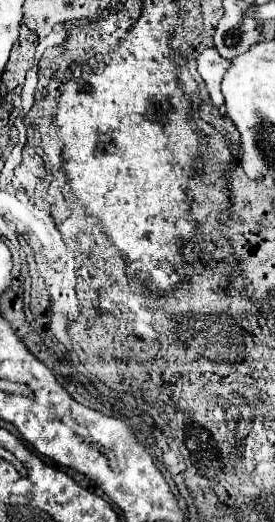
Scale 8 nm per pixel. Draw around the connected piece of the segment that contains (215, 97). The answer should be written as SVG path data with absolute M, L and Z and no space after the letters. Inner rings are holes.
M212 47L212 49L206 49L200 57L198 57L198 73L202 75L206 87L208 87L208 93L210 93L210 99L216 107L220 107L224 103L224 95L222 95L222 79L226 75L226 71L230 69L232 61L230 59L224 59L218 55L218 51Z

